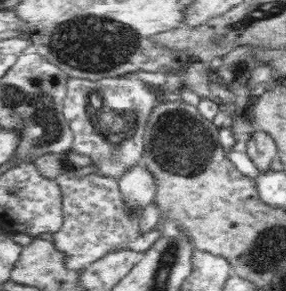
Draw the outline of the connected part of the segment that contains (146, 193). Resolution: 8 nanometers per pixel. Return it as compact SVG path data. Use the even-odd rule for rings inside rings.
M142 166L131 167L118 184L120 192L128 202L129 208L137 209L138 218L154 202L157 192L156 180L150 171Z

